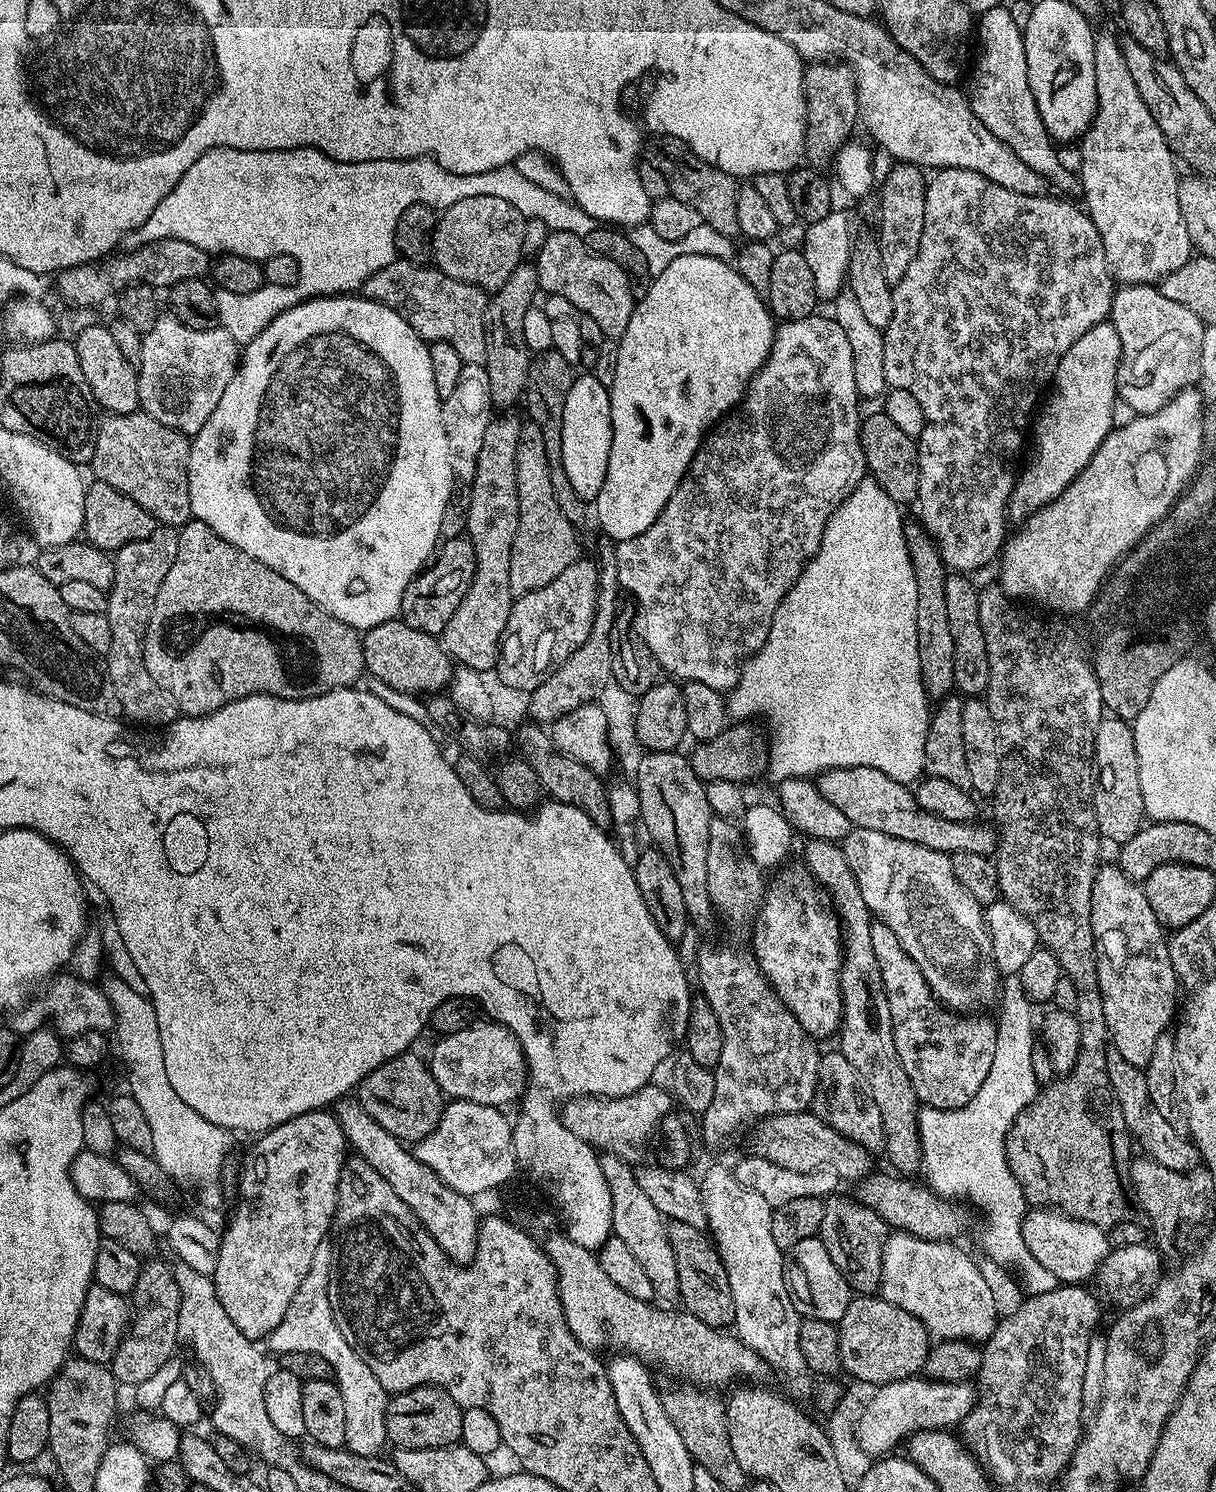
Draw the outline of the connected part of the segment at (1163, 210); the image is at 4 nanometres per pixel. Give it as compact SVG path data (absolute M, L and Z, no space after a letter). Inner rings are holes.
M1108 32L1096 36L1094 74L1096 116L1078 144L1078 188L1081 193L1084 191L1082 204L1102 238L1108 270L1113 277L1121 285L1155 285L1166 274L1178 270L1178 266L1186 266L1186 262L1194 255L1190 234L1186 230L1186 222L1178 206L1177 161L1158 122L1154 122L1154 114L1150 114L1146 102L1142 102L1142 94L1138 94L1138 86L1134 86L1134 78L1130 78L1130 69L1126 67L1121 41L1116 41Z

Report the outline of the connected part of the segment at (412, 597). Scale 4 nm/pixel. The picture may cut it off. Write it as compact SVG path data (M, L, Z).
M464 534L444 540L431 564L408 583L406 594L402 594L399 619L413 633L443 633L446 622L450 622L454 610L458 610L466 590L472 585L472 575L476 569L474 546Z

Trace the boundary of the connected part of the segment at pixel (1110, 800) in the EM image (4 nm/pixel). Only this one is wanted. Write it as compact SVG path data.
M1105 715L1094 738L1095 771L1098 773L1098 791L1092 801L1096 807L1098 830L1105 841L1113 840L1116 846L1124 844L1144 827L1142 782L1138 782L1138 750L1134 746L1131 723L1118 716Z

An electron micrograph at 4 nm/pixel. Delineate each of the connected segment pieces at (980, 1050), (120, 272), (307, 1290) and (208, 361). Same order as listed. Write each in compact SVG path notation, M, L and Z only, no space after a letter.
M879 922L872 926L872 945L878 958L878 970L882 970L882 986L886 990L886 1002L890 1002L890 1018L894 1026L894 1046L898 1050L898 1058L902 1058L902 1070L910 1078L910 1086L914 1086L914 1094L921 1105L930 1108L961 1108L978 1094L978 1086L990 1071L990 1062L994 1062L994 1046L996 1045L996 1025L984 1014L957 1014L945 1010L932 995L932 988L926 982L922 970L902 950L898 938L894 938L894 930Z
M153 239L147 242L127 255L116 252L100 263L92 261L64 268L55 277L59 294L73 307L97 307L131 284L146 284L157 290L166 290L180 281L203 279L211 271L211 255L193 243L181 239Z
M325 1242L314 1250L314 1259L306 1270L306 1278L302 1278L302 1286L298 1286L298 1294L290 1302L282 1322L274 1326L272 1333L267 1336L266 1344L276 1351L276 1354L285 1352L309 1352L318 1354L318 1358L326 1358L332 1368L331 1379L338 1386L342 1394L342 1407L346 1410L346 1438L344 1447L354 1454L374 1456L381 1451L380 1447L386 1444L386 1406L390 1394L374 1378L374 1370L362 1362L362 1358L342 1338L342 1330L334 1322L334 1314L330 1306L330 1266L332 1265L332 1246Z
M171 314L161 315L140 341L140 408L174 430L195 434L214 414L214 406L226 394L241 359L241 345L224 328L194 330Z

